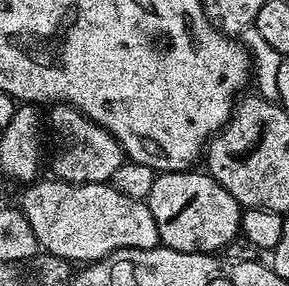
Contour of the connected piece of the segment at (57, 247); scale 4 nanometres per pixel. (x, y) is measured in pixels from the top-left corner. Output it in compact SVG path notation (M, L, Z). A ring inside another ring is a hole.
M56 178L43 179L22 189L21 207L44 253L72 262L90 262L122 248L160 247L157 222L153 222L144 201L121 194L110 183L70 184Z

